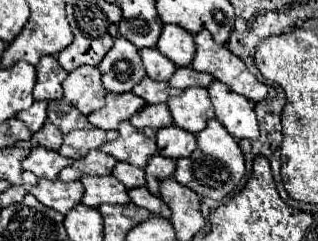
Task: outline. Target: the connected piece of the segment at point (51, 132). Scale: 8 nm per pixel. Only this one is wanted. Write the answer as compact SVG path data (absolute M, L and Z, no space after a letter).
M46 121L44 127L32 135L30 141L20 141L18 145L20 147L36 147L36 145L42 145L46 149L60 149L60 145L62 145L62 133L58 131L56 125L52 125L50 121Z

